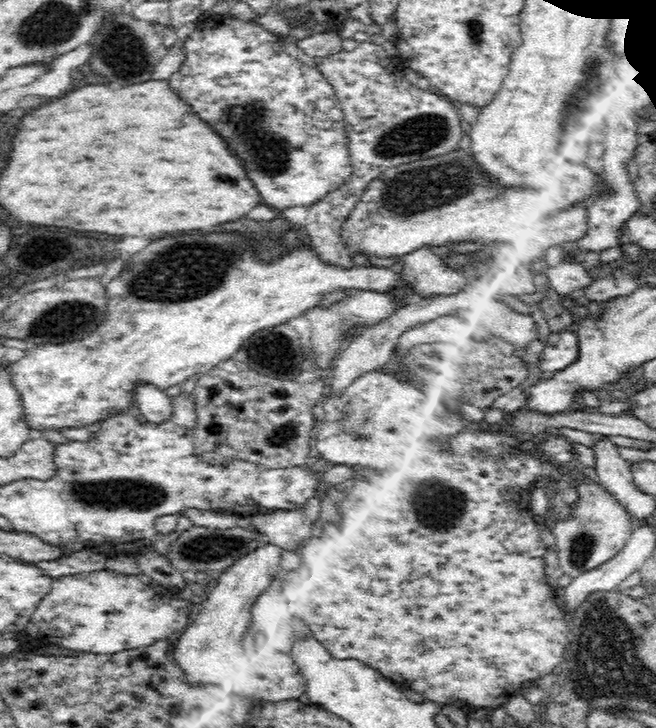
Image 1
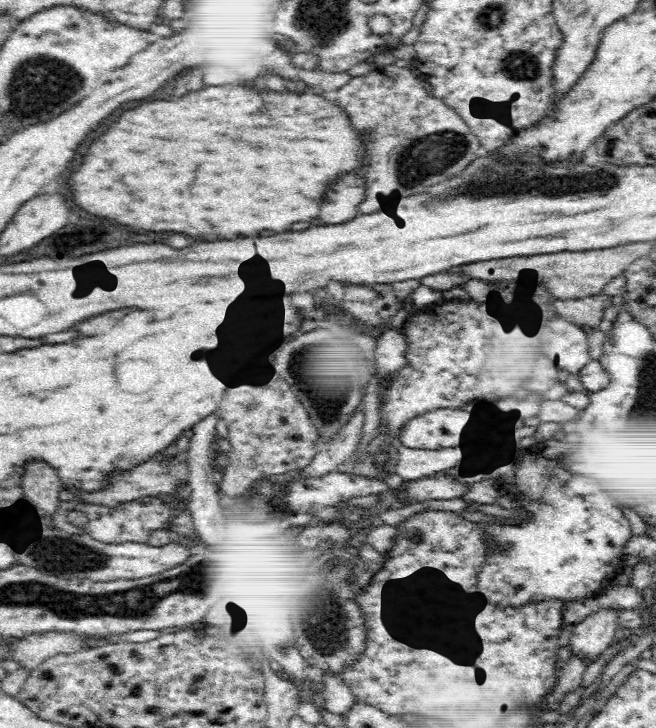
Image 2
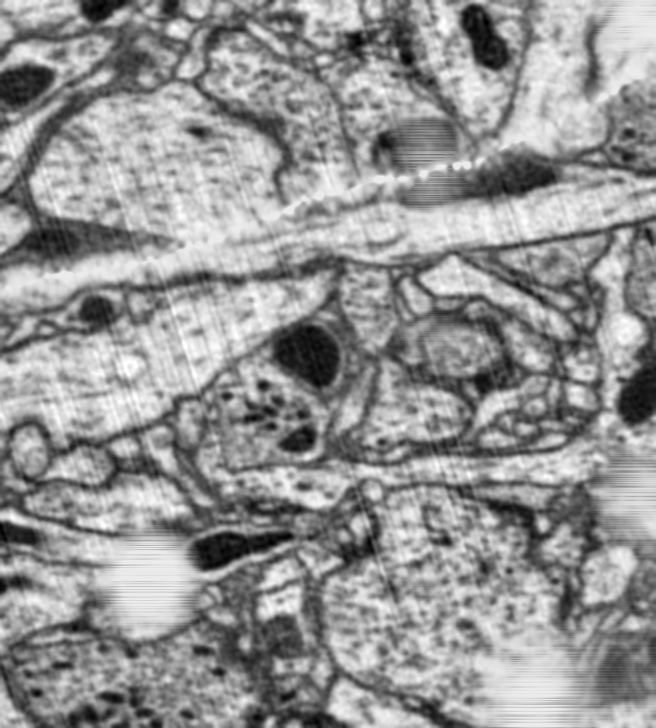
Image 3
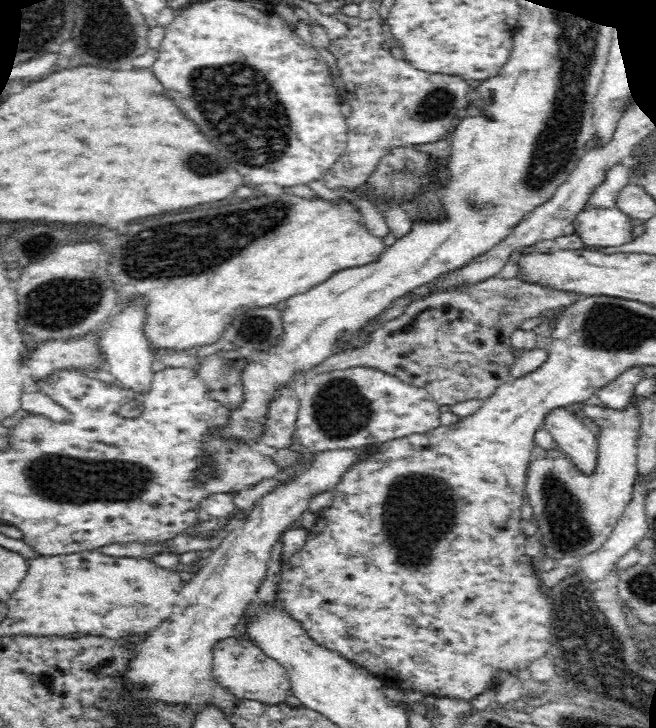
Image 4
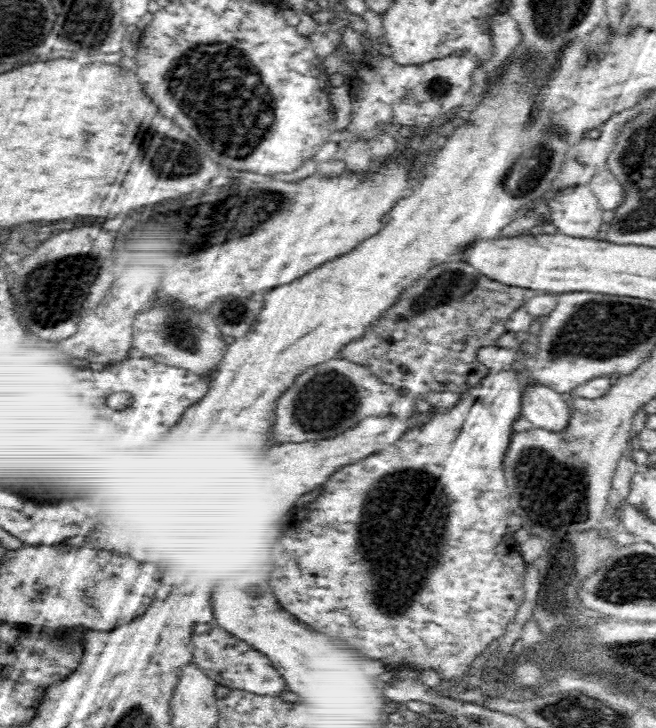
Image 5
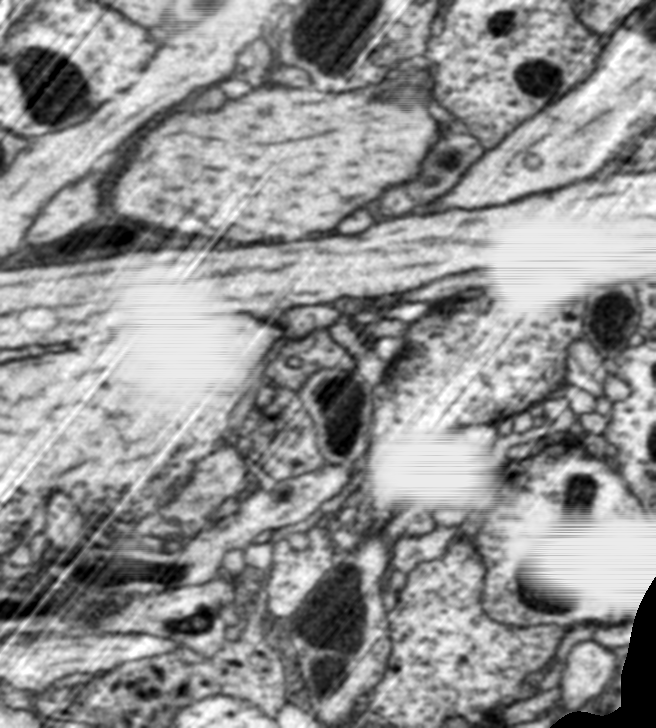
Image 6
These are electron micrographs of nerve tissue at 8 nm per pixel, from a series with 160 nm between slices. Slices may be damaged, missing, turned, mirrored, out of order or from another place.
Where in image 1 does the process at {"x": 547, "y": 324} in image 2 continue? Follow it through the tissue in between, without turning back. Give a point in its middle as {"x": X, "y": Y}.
{"x": 425, "y": 270}

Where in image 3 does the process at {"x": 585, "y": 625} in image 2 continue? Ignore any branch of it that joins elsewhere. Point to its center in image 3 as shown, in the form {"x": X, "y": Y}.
{"x": 607, "y": 568}

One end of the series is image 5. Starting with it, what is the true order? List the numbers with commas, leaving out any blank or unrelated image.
5, 4, 1, 3, 2, 6

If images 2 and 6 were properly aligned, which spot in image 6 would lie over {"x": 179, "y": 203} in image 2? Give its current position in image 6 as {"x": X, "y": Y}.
{"x": 179, "y": 203}

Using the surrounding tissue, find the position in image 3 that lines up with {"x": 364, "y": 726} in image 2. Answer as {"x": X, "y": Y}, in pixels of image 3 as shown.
{"x": 372, "y": 723}

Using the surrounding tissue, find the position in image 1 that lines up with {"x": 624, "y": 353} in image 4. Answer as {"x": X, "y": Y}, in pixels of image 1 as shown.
{"x": 629, "y": 345}

